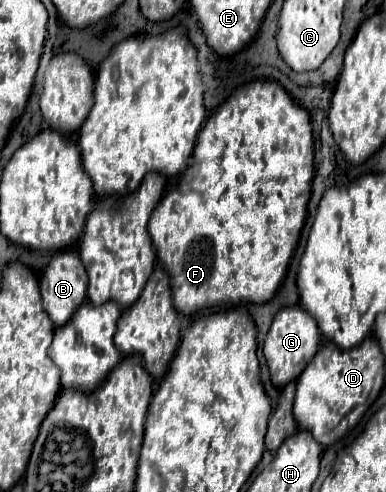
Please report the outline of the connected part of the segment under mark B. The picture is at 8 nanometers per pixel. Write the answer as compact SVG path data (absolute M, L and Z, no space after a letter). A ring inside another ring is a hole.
M75 251L57 253L41 277L43 309L55 323L65 325L87 299L87 273Z

